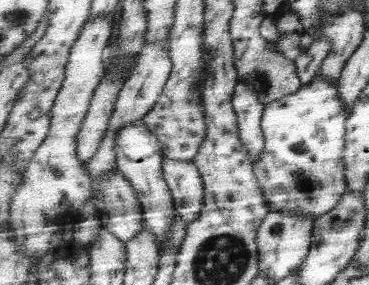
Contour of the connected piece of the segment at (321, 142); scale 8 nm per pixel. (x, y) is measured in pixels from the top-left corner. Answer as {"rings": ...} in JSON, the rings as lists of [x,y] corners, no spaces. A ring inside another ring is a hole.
{"rings":[[[322,74],[319,78],[298,93],[267,105],[263,121],[267,146],[255,169],[271,211],[297,210],[321,217],[335,210],[349,192],[346,152],[352,111],[342,97],[339,81],[326,81]]]}

